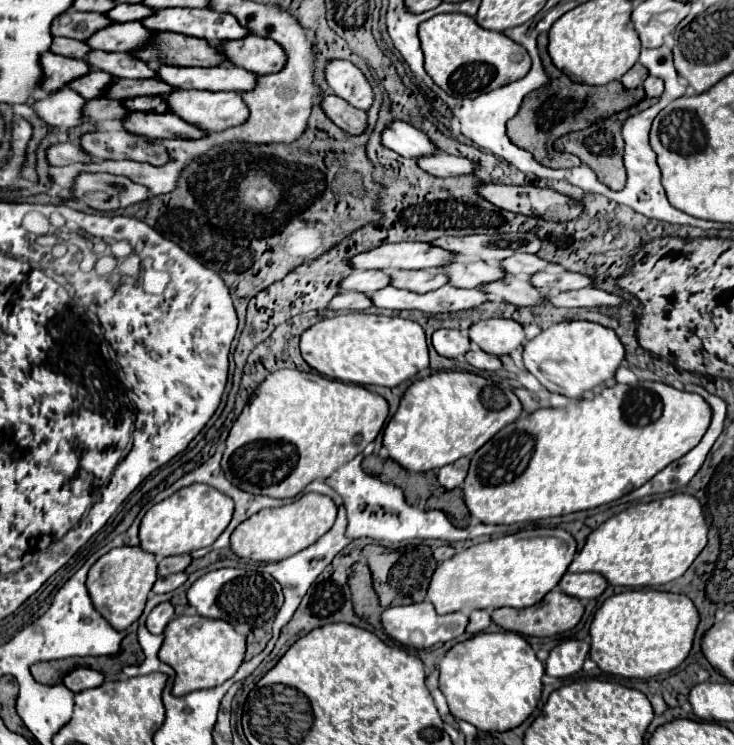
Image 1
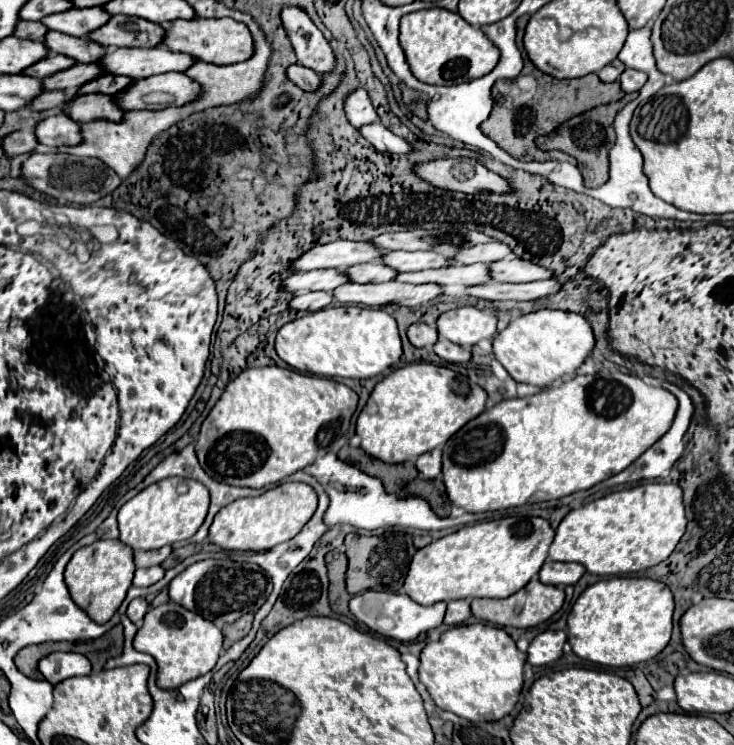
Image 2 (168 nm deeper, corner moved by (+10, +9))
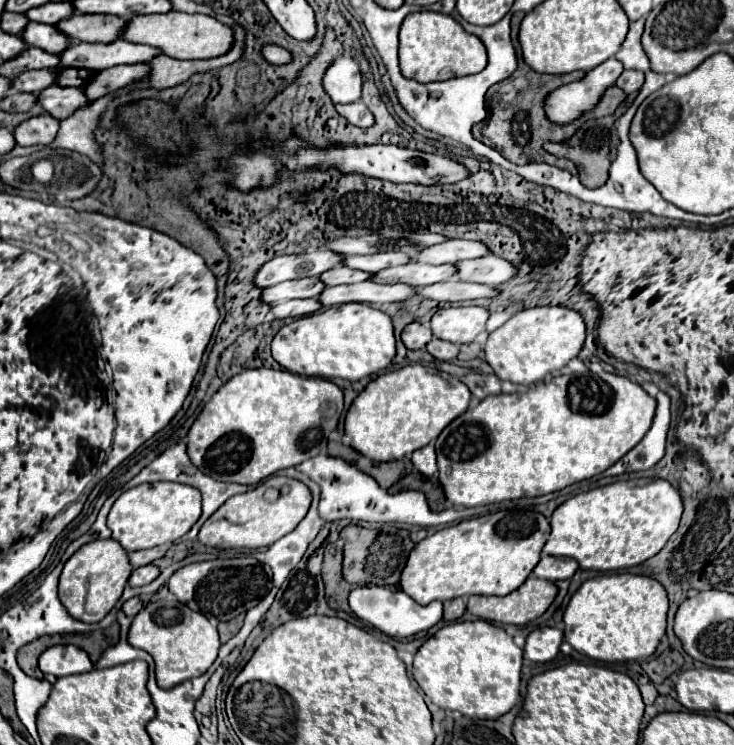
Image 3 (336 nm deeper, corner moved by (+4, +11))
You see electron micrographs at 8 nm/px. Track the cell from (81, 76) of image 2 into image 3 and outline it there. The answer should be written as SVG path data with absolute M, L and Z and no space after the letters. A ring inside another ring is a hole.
M56 67L56 69L40 69L40 71L30 71L30 73L22 73L22 77L14 79L14 89L18 91L28 91L28 93L40 93L46 87L54 85L58 79L58 71L64 67Z

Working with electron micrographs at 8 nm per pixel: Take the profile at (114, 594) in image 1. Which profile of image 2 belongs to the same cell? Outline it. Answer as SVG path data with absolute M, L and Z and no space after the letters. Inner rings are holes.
M96 541L92 545L86 545L78 549L72 559L66 565L64 581L70 591L70 597L92 621L106 623L120 603L126 597L128 587L132 585L136 565L134 565L134 551L130 547L124 547L124 543L116 541Z

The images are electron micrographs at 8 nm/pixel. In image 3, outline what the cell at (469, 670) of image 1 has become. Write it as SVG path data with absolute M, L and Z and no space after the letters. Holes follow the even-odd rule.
M460 621L442 627L414 655L414 679L442 709L460 711L472 719L498 719L520 697L524 651L500 627L488 621Z

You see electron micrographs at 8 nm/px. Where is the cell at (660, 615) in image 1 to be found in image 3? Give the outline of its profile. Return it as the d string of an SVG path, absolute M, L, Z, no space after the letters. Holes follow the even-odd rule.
M614 573L588 579L572 595L564 611L564 639L582 655L618 663L650 657L666 635L668 593L664 585L646 575Z

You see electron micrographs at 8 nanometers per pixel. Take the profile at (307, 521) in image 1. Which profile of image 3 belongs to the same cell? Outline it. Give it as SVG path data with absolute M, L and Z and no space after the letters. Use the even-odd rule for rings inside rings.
M268 477L256 489L230 497L200 529L198 541L216 549L258 549L288 535L306 517L312 503L310 489L290 477Z

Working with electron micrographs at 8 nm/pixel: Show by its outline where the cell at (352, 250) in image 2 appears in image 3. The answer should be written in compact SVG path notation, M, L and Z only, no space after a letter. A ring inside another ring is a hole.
M318 249L310 253L300 253L300 255L282 255L268 261L258 271L258 277L254 281L258 287L270 287L288 279L322 275L324 271L332 269L334 265L340 265L342 261L344 261L344 255L332 249Z

